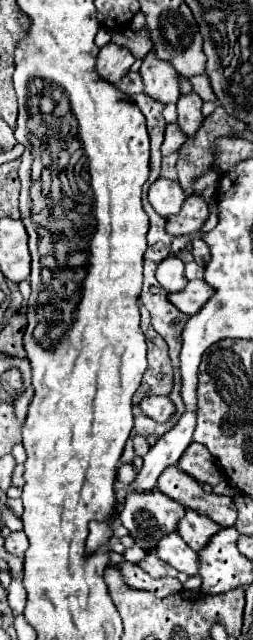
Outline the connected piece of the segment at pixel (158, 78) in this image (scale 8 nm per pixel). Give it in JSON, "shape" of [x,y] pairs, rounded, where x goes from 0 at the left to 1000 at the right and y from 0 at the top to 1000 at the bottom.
{"shape":[[[609,77],[569,89],[569,98],[553,105],[553,117],[569,123],[569,145],[593,148],[617,158],[696,161],[711,155],[711,127],[727,117],[704,117],[672,98],[648,92],[625,92],[609,86]]]}

